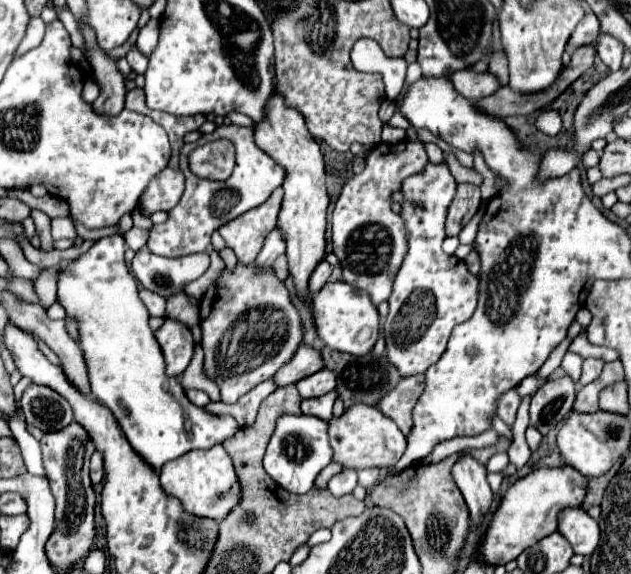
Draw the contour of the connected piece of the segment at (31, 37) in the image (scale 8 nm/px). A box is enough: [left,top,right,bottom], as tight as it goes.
[16,17,46,55]

